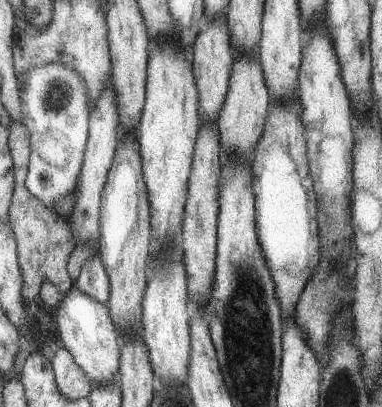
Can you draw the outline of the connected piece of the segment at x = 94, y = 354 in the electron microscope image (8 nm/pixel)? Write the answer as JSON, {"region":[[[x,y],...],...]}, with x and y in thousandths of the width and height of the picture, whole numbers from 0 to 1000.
{"region":[[[194,695],[173,717],[165,720],[170,730],[136,762],[141,813],[165,838],[165,855],[191,875],[196,897],[207,897],[223,916],[236,946],[275,946],[309,921],[314,875],[312,826],[296,808],[285,764],[275,749],[212,720]]]}

